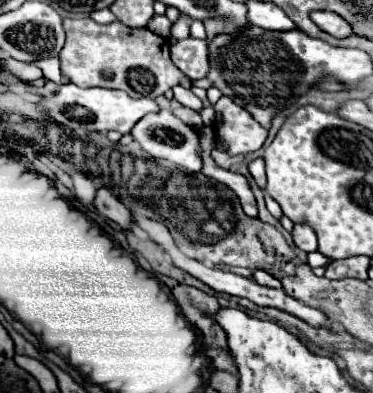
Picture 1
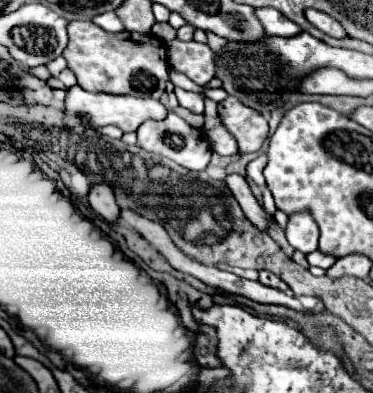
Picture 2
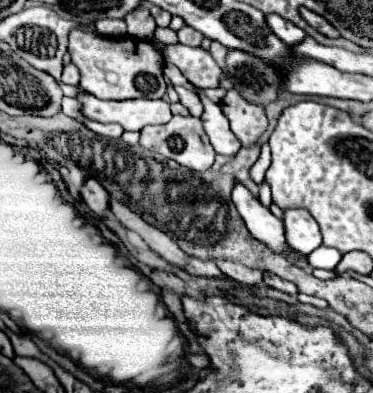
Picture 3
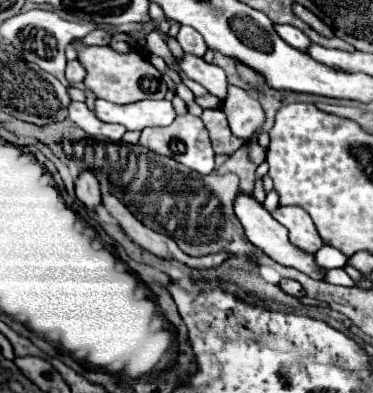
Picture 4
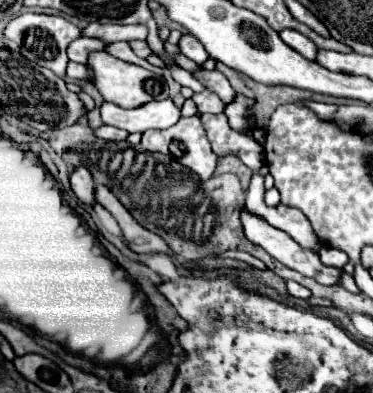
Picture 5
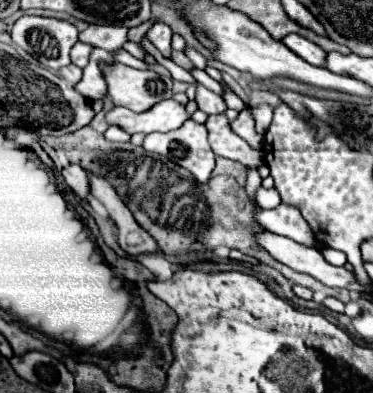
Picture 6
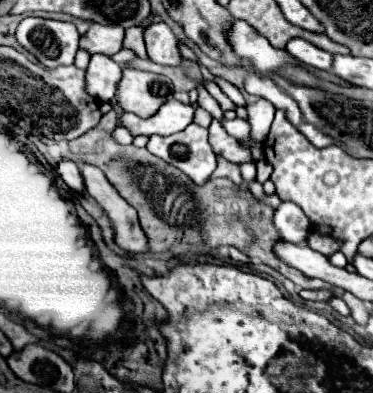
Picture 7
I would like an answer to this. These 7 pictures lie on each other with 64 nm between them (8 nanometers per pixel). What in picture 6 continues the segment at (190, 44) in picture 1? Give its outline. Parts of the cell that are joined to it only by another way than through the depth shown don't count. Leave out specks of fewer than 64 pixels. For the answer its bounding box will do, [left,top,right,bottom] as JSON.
[222,84,244,112]

